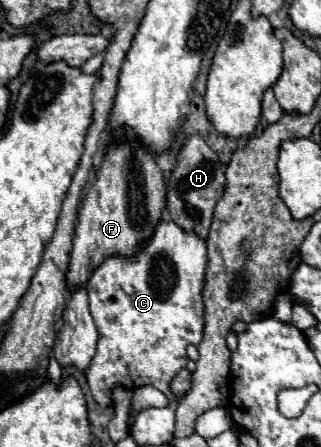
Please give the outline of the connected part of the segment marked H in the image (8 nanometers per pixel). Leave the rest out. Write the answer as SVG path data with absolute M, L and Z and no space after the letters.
M189 135L183 147L177 153L177 165L167 179L167 211L169 217L183 229L195 231L199 237L207 237L213 209L223 195L227 185L223 165L219 163L217 153L199 137Z

